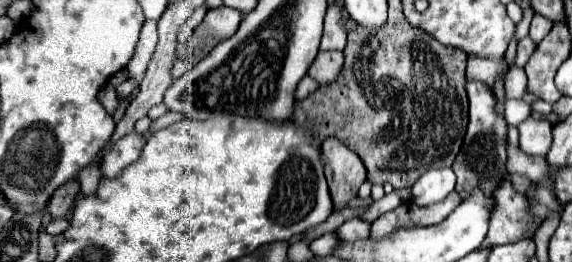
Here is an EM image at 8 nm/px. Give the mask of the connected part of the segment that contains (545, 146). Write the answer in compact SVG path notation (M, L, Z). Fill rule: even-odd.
M528 118L520 126L520 148L528 156L546 156L552 146L552 124L548 120Z

